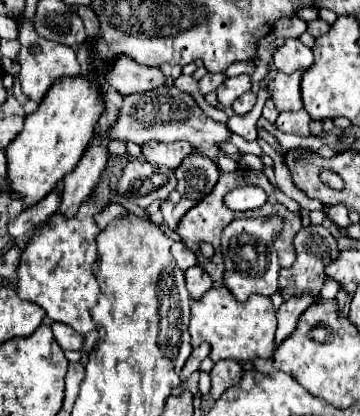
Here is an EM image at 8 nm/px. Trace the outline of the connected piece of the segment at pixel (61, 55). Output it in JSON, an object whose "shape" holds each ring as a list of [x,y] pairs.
{"shape":[[[20,19],[18,21],[18,27],[20,27],[20,53],[18,53],[18,63],[20,63],[20,85],[22,85],[22,91],[24,95],[28,95],[32,101],[40,103],[42,97],[46,95],[48,87],[60,79],[60,77],[66,77],[66,75],[80,75],[80,65],[76,61],[76,53],[72,51],[72,47],[66,47],[66,45],[60,45],[60,43],[52,43],[48,39],[42,39],[34,33],[34,27],[28,19]]]}

